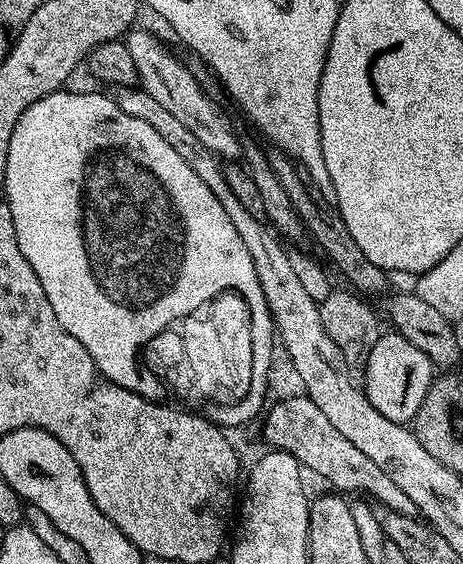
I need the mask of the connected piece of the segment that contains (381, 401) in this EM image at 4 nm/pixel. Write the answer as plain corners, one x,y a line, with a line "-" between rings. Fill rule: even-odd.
380,334
377,345
373,345
365,368
367,376
361,379
361,383
367,400
371,402
373,409
377,409
377,413
381,413
381,417
410,424
431,388
433,364
429,356
421,353
421,349
417,349
417,345
410,343
405,336
390,334

